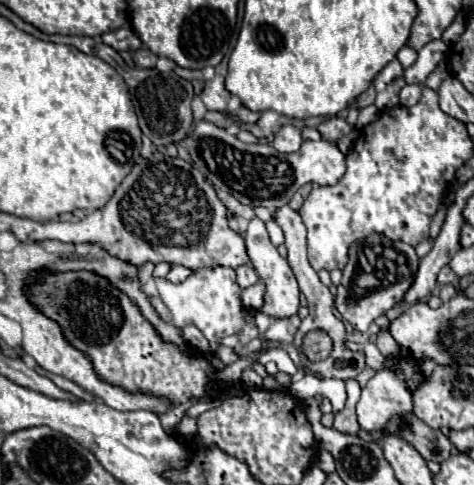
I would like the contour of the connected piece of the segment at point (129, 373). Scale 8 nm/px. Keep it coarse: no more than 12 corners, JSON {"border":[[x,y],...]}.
{"border":[[46,272],[26,292],[106,382],[174,406],[212,356],[162,342],[106,278]]}

